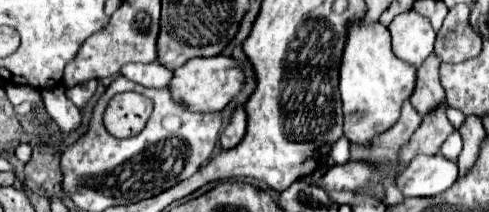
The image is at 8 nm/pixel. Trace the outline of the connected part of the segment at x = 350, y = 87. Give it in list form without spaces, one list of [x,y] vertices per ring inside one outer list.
[[[352,22],[348,42],[340,66],[340,94],[344,104],[344,136],[352,144],[368,146],[378,134],[390,130],[398,118],[402,104],[410,100],[416,86],[416,68],[400,62],[392,54],[390,32],[380,22],[362,24]]]

